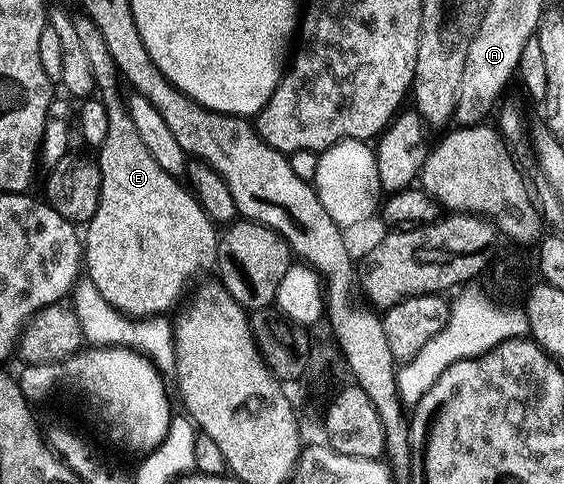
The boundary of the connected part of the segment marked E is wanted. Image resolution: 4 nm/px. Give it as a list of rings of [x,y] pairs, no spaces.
[[[89,18],[79,19],[76,30],[88,53],[88,59],[92,61],[92,74],[96,74],[98,83],[97,91],[108,106],[110,119],[108,138],[96,156],[103,188],[100,190],[99,209],[84,232],[84,268],[89,283],[100,290],[104,302],[108,302],[123,316],[162,318],[170,314],[166,312],[172,311],[174,307],[177,309],[183,303],[181,300],[186,287],[201,272],[217,265],[220,232],[208,214],[204,214],[200,202],[189,187],[179,177],[168,174],[164,166],[152,158],[148,146],[144,146],[144,138],[140,138],[140,130],[136,130],[136,122],[132,122],[130,117],[127,101],[118,97],[120,73],[108,50],[108,42],[104,42],[104,34],[100,34],[94,21]]]

